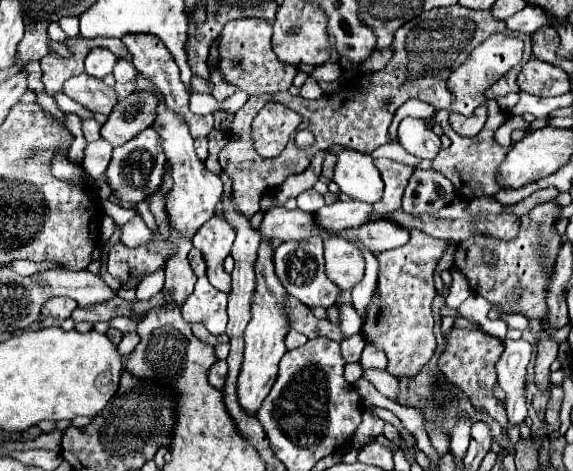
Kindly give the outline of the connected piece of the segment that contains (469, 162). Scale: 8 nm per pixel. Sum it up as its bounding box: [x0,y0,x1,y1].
[431,101,509,199]

